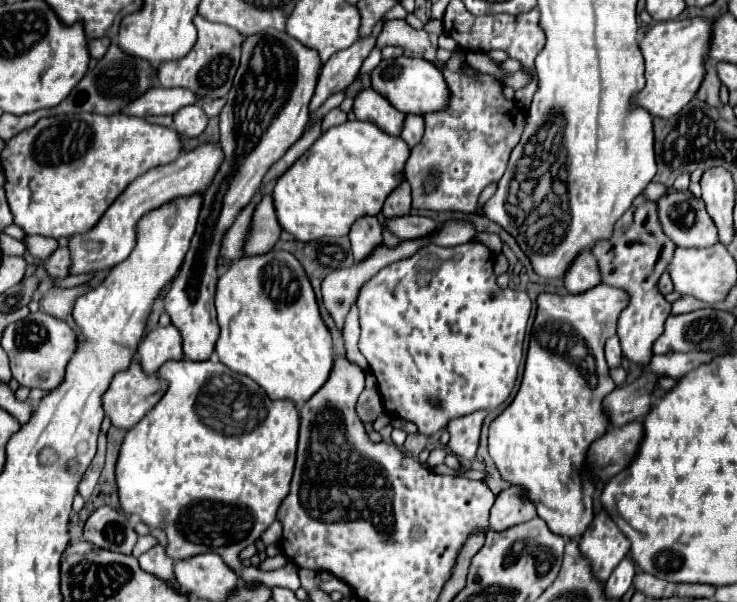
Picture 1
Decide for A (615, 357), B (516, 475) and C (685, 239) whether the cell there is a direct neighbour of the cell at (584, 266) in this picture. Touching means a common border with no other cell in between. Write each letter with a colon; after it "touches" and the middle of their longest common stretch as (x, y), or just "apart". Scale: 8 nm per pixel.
A: apart
B: touches (585, 290)
C: apart

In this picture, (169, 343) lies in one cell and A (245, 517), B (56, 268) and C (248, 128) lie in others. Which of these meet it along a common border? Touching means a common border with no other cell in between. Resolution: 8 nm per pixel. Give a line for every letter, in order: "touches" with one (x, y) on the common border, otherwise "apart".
A: touches (168, 360)
B: apart
C: touches (180, 338)

